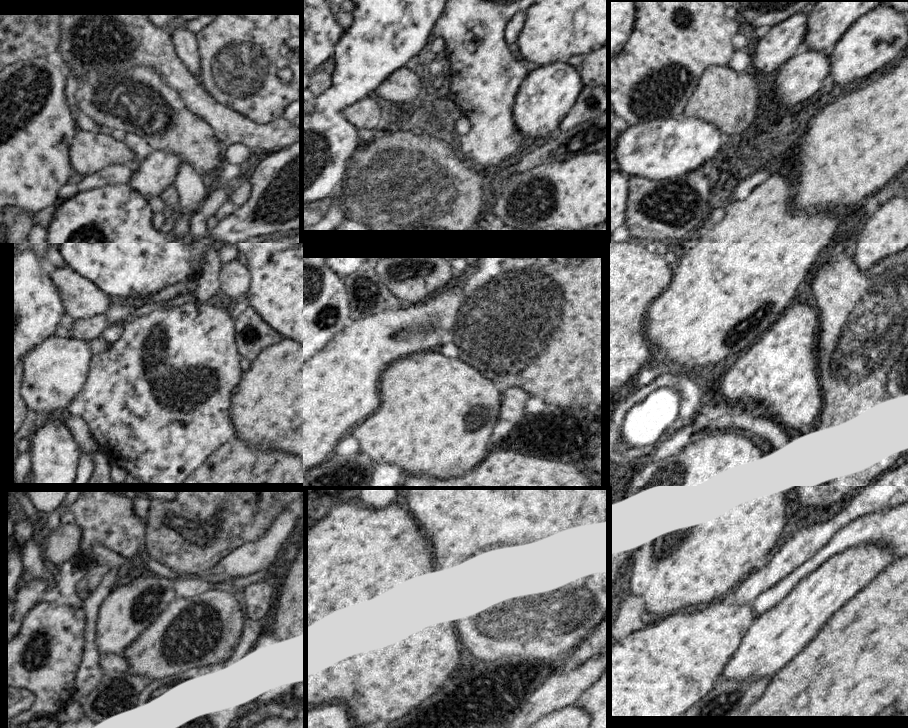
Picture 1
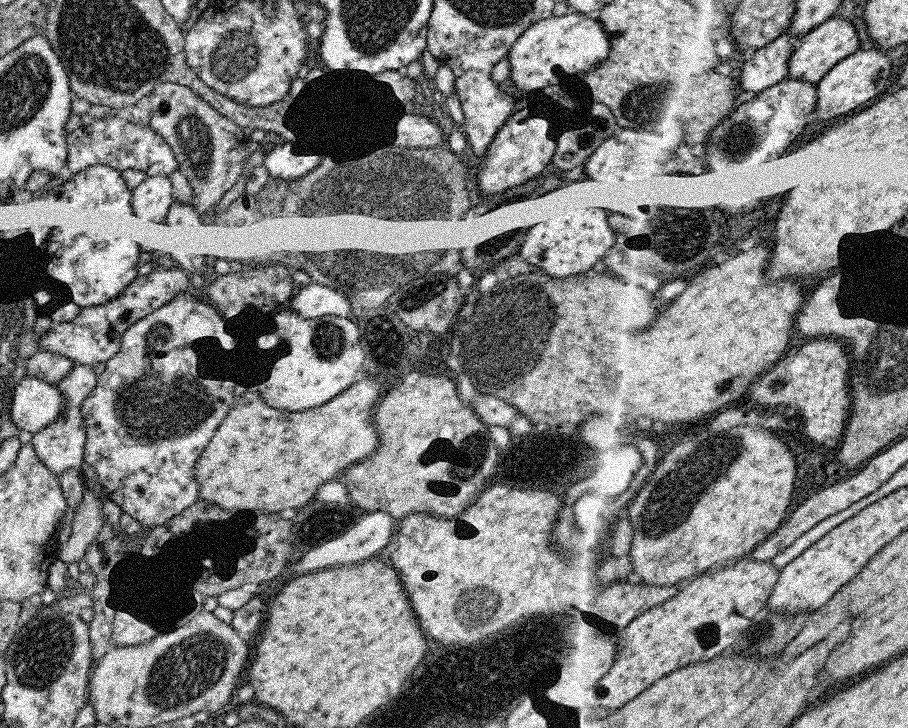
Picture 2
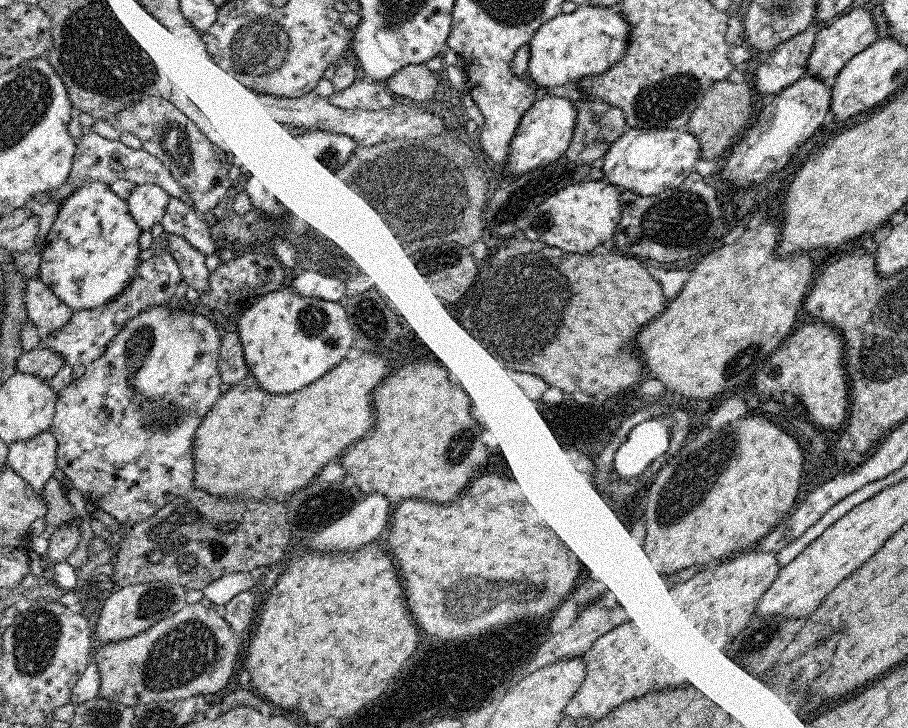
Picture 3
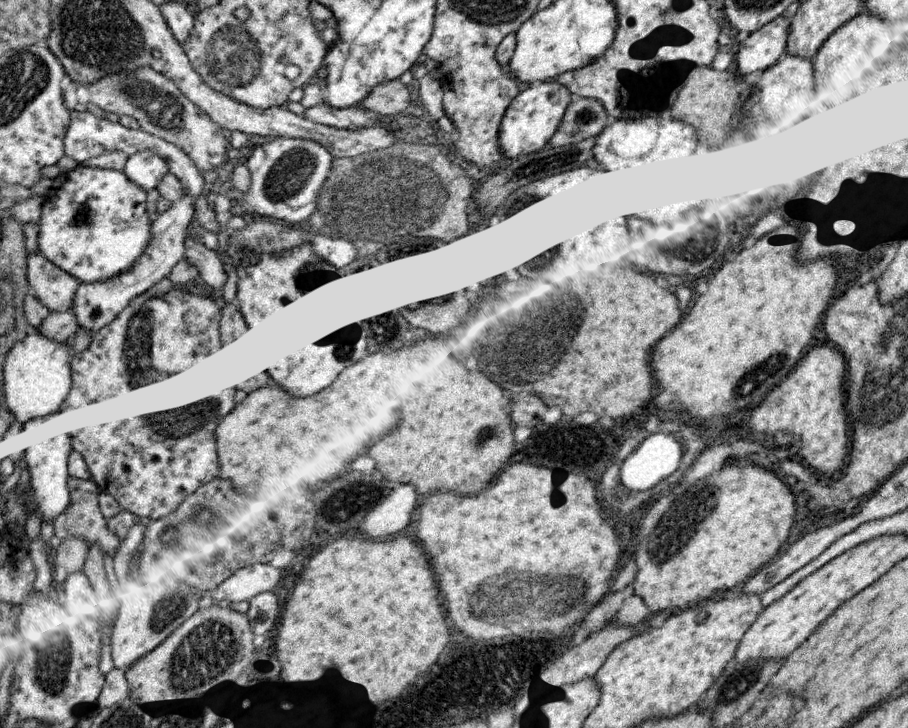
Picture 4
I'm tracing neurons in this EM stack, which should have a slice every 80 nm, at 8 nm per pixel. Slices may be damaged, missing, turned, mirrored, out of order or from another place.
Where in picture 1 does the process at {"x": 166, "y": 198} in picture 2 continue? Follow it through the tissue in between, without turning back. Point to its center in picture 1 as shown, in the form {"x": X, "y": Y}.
{"x": 157, "y": 174}

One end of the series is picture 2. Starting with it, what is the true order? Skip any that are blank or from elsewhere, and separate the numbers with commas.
2, 3, 4, 1

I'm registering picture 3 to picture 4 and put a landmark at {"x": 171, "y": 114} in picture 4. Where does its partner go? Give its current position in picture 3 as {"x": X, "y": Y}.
{"x": 171, "y": 137}

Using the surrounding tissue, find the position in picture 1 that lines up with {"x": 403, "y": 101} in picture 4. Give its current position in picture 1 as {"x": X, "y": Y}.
{"x": 410, "y": 87}

